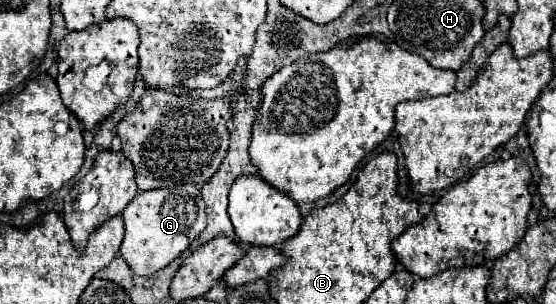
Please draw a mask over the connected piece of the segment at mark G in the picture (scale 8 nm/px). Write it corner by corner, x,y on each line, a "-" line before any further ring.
183,184
177,188
139,192
123,210
125,240
121,244
121,256
135,274
151,276
191,246
191,242
203,232
205,220
207,216
199,186

